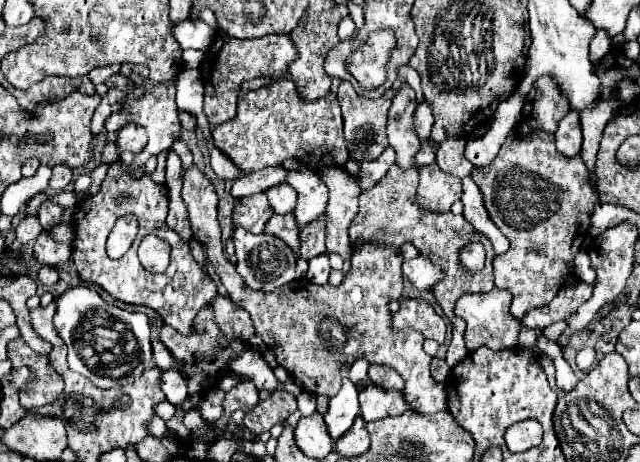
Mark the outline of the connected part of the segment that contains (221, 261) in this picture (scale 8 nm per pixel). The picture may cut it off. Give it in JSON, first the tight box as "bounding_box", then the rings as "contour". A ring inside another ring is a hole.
{"bounding_box":[182,166,446,414],"contour":[[[192,166],[184,176],[182,200],[188,208],[188,220],[196,238],[206,246],[206,256],[220,276],[234,304],[244,308],[254,322],[256,334],[276,352],[276,360],[306,392],[332,396],[338,394],[340,366],[352,364],[364,356],[370,364],[386,364],[398,370],[404,380],[404,400],[418,414],[436,414],[446,410],[446,386],[430,374],[430,360],[422,350],[424,336],[416,330],[394,330],[388,304],[402,296],[402,254],[396,246],[366,242],[354,248],[352,268],[340,286],[318,286],[304,280],[290,282],[274,292],[252,290],[238,276],[234,264],[224,254],[218,226],[218,196],[212,182]]]}

